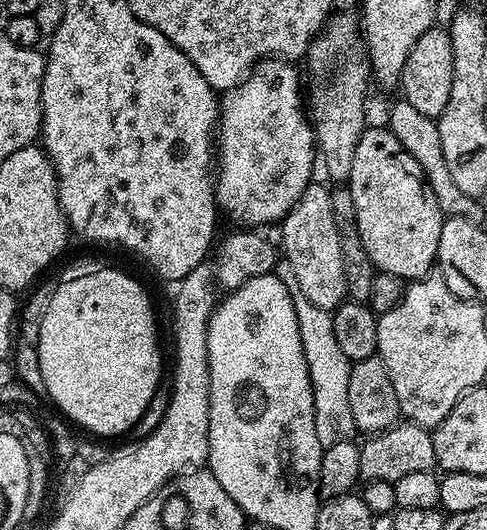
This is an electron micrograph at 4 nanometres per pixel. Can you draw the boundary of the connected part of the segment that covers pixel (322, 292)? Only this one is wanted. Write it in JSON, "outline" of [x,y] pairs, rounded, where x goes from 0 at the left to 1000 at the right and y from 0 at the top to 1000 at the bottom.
{"outline":[[[655,340],[634,343],[620,370],[573,421],[571,432],[581,485],[604,504],[604,521],[624,557],[653,574],[653,581],[676,589],[688,585],[715,562],[715,545],[710,513],[702,506],[702,460],[686,423],[682,358],[665,353]]]}

